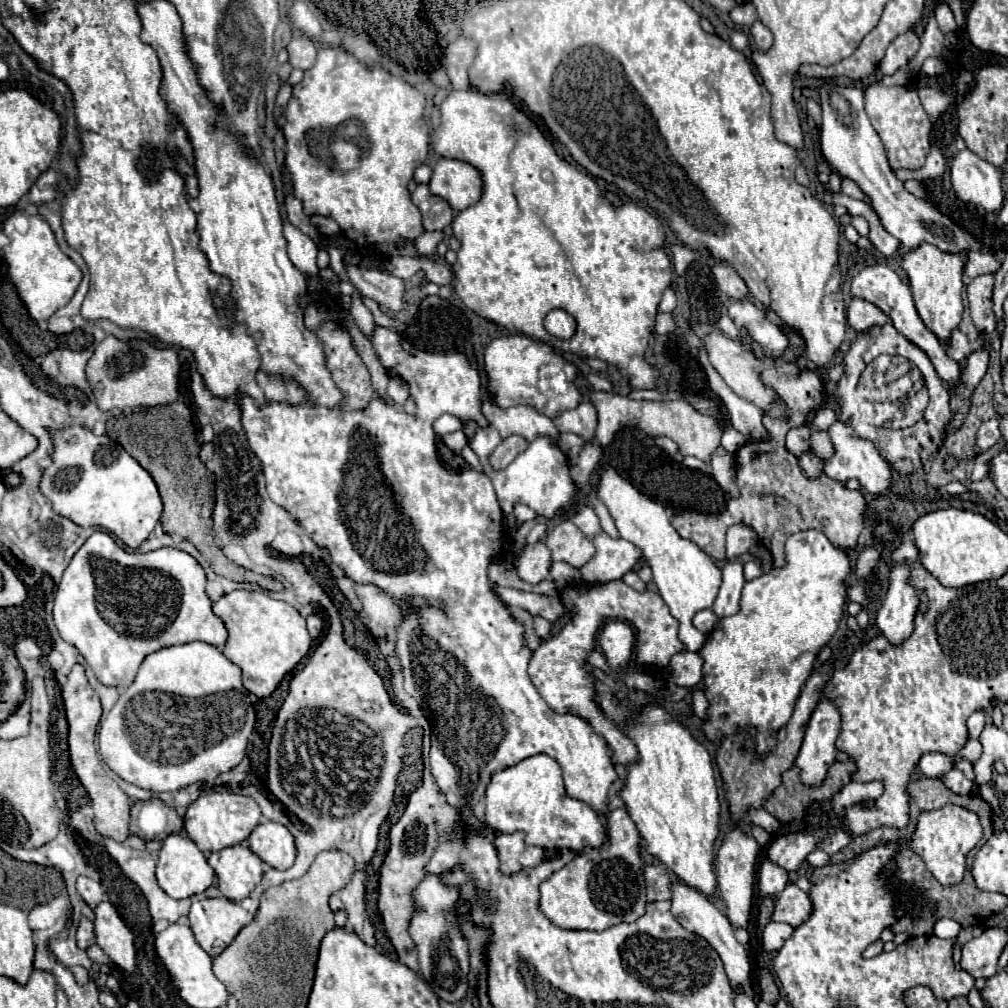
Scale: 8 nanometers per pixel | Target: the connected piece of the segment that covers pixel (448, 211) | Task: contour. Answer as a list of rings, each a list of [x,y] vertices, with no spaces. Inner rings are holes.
[[[426,184],[416,186],[412,192],[412,202],[422,212],[422,224],[426,232],[446,230],[452,224],[452,208],[442,198],[430,194]]]

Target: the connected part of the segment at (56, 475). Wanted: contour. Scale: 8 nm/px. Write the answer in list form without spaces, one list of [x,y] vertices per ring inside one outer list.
[[[84,426],[50,430],[54,452],[52,466],[42,474],[42,494],[52,502],[56,514],[66,516],[82,528],[100,526],[114,534],[124,546],[136,550],[160,522],[162,500],[152,476],[112,438],[96,436]]]

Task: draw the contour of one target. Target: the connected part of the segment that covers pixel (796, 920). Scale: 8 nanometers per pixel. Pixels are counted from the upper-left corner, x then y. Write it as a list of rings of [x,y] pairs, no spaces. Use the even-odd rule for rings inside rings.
[[[788,884],[784,892],[776,898],[776,908],[772,914],[774,922],[786,922],[790,926],[800,926],[810,918],[812,902],[806,892],[802,892],[796,884]]]

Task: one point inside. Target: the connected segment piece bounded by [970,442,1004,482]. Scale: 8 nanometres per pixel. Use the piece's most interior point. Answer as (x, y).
(979, 471)

